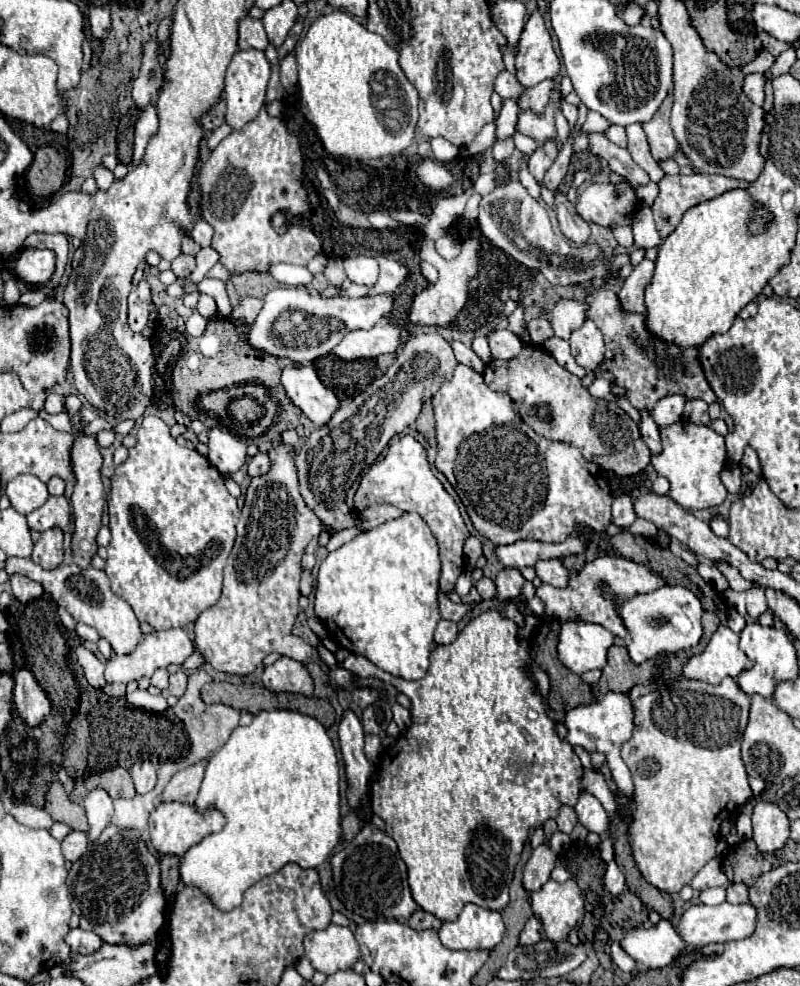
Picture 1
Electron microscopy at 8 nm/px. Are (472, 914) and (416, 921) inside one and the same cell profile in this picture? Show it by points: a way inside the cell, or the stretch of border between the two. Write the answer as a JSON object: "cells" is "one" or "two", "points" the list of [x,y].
{"cells":"two","points":[[438,932],[439,929],[441,929],[441,927],[443,926],[444,922]]}

